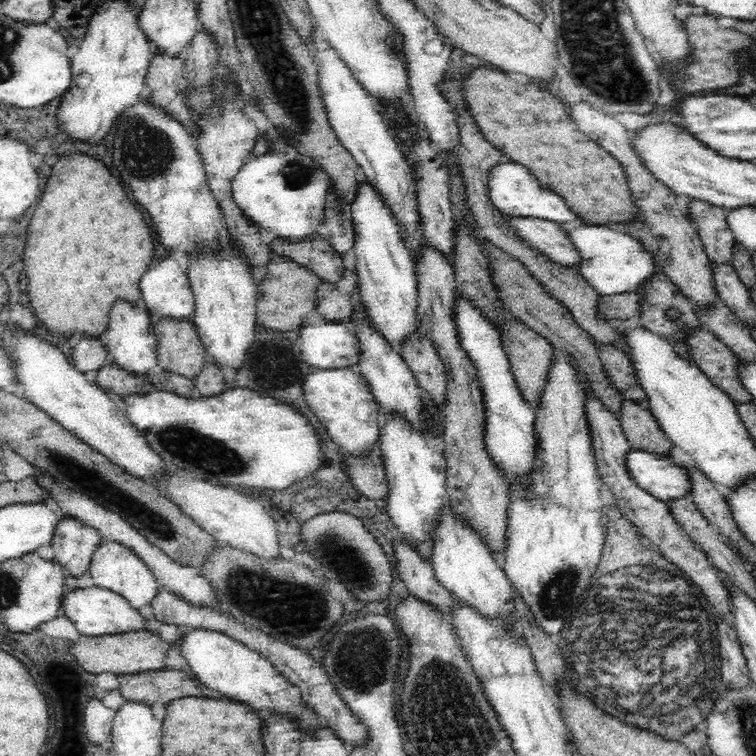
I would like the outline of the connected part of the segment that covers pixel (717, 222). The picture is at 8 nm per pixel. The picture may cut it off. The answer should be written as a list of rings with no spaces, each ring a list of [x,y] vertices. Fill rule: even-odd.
[[[691,199],[686,213],[689,218],[693,218],[693,222],[697,222],[697,233],[711,260],[731,265],[737,242],[728,226],[727,210],[703,200]]]

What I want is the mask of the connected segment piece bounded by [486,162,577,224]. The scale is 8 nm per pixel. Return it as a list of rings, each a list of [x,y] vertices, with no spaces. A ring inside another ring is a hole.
[[[514,162],[496,164],[489,171],[486,186],[488,187],[488,196],[491,203],[506,220],[530,217],[540,220],[552,220],[552,222],[562,224],[562,222],[572,222],[572,220],[577,219],[566,201],[558,193],[544,188],[522,164],[514,164]]]

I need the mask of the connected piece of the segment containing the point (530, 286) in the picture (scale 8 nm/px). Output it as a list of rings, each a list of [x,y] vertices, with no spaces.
[[[486,241],[487,251],[485,255],[490,261],[490,270],[492,271],[498,294],[501,301],[510,309],[511,314],[516,318],[523,320],[532,330],[535,330],[540,336],[547,338],[556,350],[569,352],[576,360],[577,366],[596,395],[606,409],[614,413],[618,418],[622,414],[622,403],[625,398],[622,393],[610,383],[610,377],[605,371],[601,361],[601,355],[597,349],[597,342],[590,333],[578,326],[574,315],[559,300],[556,300],[547,290],[536,280],[527,268],[514,257],[502,251],[502,249],[493,246]]]

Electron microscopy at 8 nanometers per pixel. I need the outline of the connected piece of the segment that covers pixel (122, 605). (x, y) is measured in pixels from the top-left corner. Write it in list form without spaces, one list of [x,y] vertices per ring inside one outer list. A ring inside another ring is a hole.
[[[96,586],[67,592],[62,599],[62,612],[84,636],[121,635],[124,632],[147,630],[148,619],[142,617],[140,610],[134,609],[126,598],[116,592]]]

